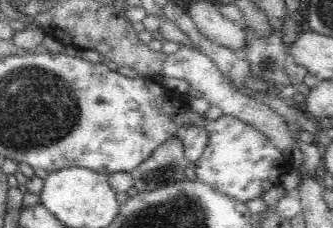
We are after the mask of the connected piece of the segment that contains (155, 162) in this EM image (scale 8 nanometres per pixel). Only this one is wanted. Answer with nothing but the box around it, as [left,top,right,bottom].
[130,136,200,192]

